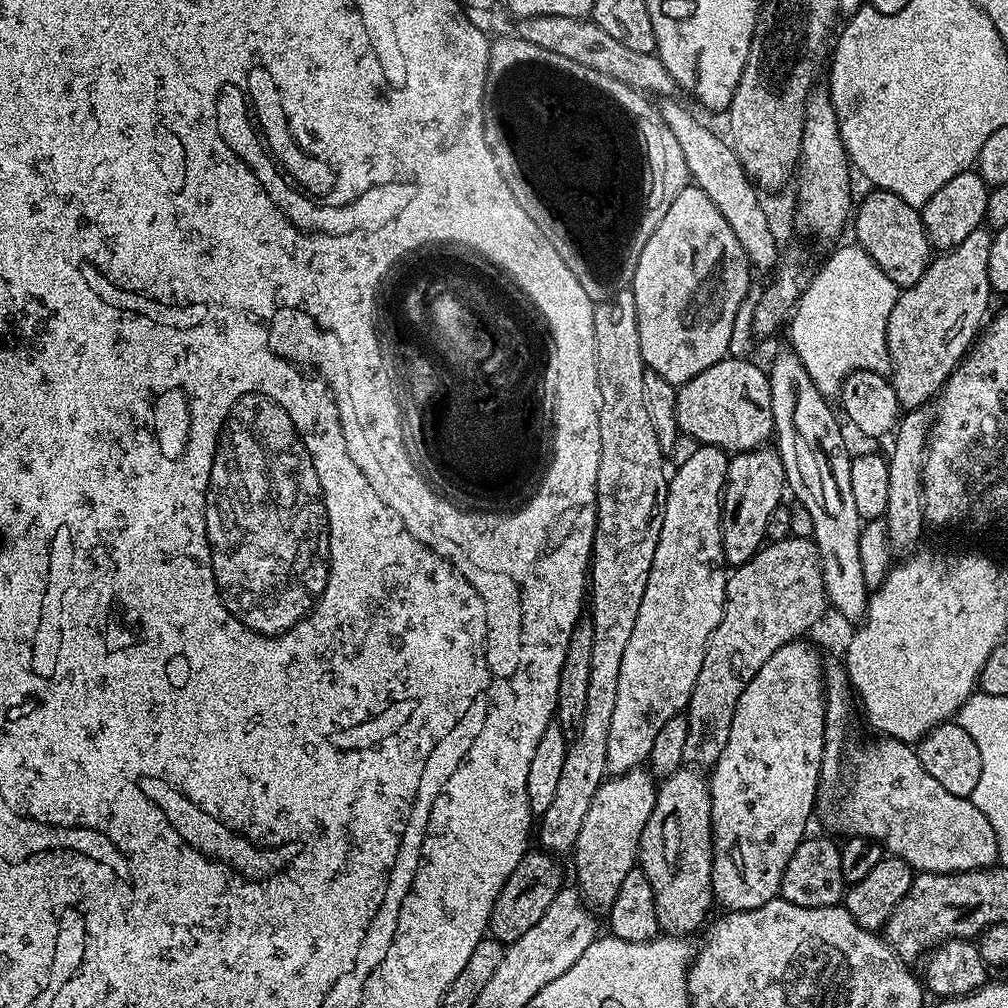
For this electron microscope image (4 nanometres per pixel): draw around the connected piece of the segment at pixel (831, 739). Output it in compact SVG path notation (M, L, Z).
M843 663L828 664L825 667L822 677L826 691L824 693L824 761L820 767L820 790L818 793L818 816L824 819L824 824L828 828L833 828L836 832L844 832L848 836L865 836L866 838L874 838L878 843L884 845L885 849L891 855L902 858L917 873L922 872L969 872L970 870L978 870L979 868L992 868L998 860L998 842L994 838L994 826L990 826L990 822L986 818L986 814L982 814L982 810L978 810L978 806L974 806L971 799L967 796L959 796L958 794L950 794L936 781L930 778L930 774L926 774L926 766L922 766L922 762L918 758L915 747L911 743L895 738L877 739L877 744L868 744L865 748L852 748L852 704L854 708L854 693L852 685L848 683L848 674L844 671Z

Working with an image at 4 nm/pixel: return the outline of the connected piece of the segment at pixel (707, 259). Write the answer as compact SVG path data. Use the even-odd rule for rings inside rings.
M689 186L674 198L662 226L650 234L642 256L634 271L630 290L634 294L634 306L638 310L638 342L642 342L642 358L645 369L652 371L674 385L690 382L702 370L710 370L714 362L728 356L730 334L734 330L734 314L746 298L748 288L754 282L754 272L746 254L734 238L734 230L726 218L718 214L718 206L706 198L702 189Z

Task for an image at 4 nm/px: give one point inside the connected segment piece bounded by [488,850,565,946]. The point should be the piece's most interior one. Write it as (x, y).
(528, 892)

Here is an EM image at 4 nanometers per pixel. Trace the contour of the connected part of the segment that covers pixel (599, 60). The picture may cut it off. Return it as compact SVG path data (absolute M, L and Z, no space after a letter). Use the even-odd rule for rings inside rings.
M534 16L519 21L518 35L526 42L542 46L545 50L562 54L570 62L582 62L594 74L606 74L618 82L638 88L645 94L652 92L668 92L674 88L674 81L666 66L655 54L638 54L638 50L629 50L622 46L602 26L598 26L590 18L562 18L561 16Z

